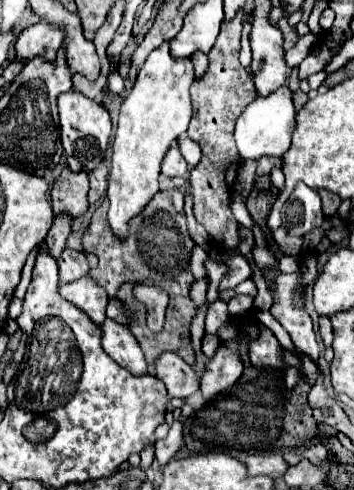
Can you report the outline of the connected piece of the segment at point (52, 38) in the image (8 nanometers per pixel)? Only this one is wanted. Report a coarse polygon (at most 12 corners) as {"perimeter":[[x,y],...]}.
{"perimeter":[[46,22],[16,40],[16,60],[48,62],[62,46],[62,32]]}

